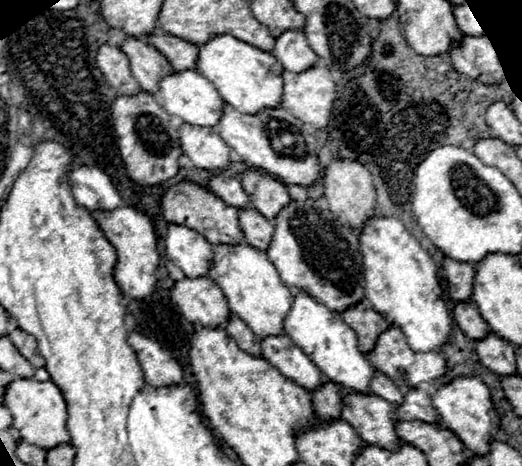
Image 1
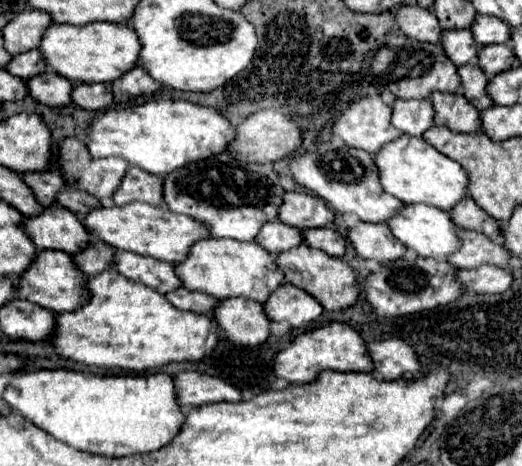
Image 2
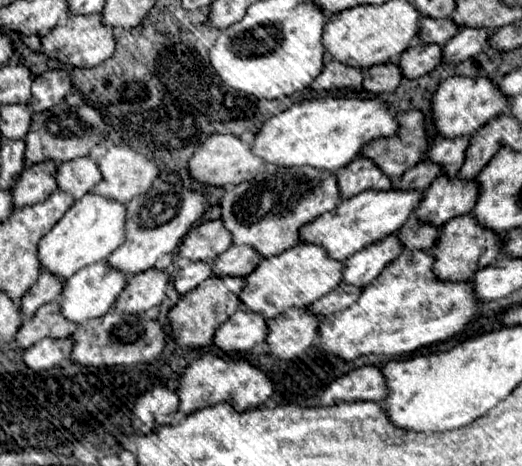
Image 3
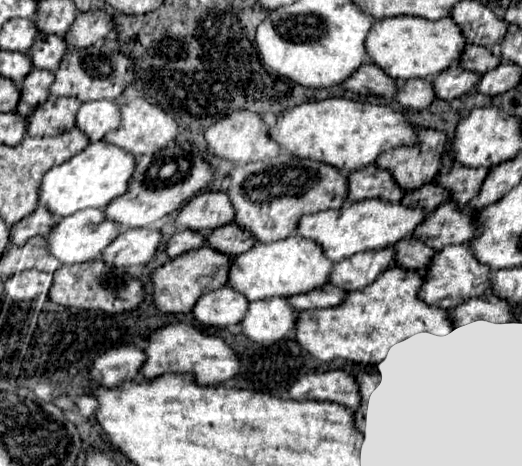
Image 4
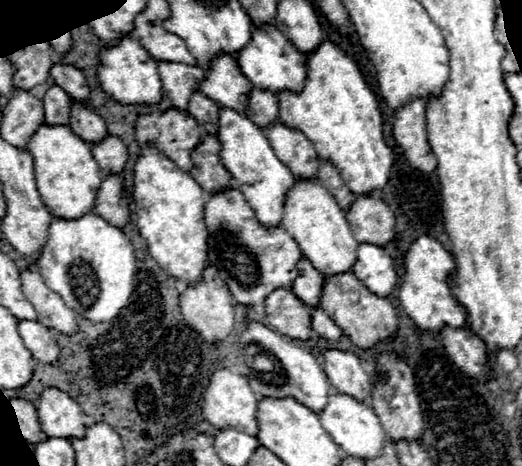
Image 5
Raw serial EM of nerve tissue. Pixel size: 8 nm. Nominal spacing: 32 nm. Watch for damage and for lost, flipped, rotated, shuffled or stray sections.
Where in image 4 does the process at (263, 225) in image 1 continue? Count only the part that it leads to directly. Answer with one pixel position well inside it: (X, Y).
(232, 241)

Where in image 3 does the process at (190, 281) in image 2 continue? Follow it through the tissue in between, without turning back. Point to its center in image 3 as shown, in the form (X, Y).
(302, 275)

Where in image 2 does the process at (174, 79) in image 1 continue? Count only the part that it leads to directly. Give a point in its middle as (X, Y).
(429, 232)

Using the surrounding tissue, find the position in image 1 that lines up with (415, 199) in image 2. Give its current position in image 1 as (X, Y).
(218, 87)

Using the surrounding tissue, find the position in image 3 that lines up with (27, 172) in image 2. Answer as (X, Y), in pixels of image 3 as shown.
(468, 132)

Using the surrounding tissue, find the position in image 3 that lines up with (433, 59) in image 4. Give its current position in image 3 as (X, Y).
(388, 42)

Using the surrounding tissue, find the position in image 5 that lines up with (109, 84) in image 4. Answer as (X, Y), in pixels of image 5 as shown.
(196, 444)

